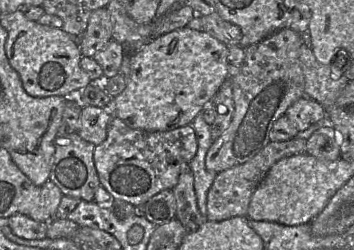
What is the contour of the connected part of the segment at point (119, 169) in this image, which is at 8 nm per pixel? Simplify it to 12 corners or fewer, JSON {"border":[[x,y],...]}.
{"border":[[112,116],[99,181],[137,206],[176,186],[197,152],[192,124],[145,131]]}

